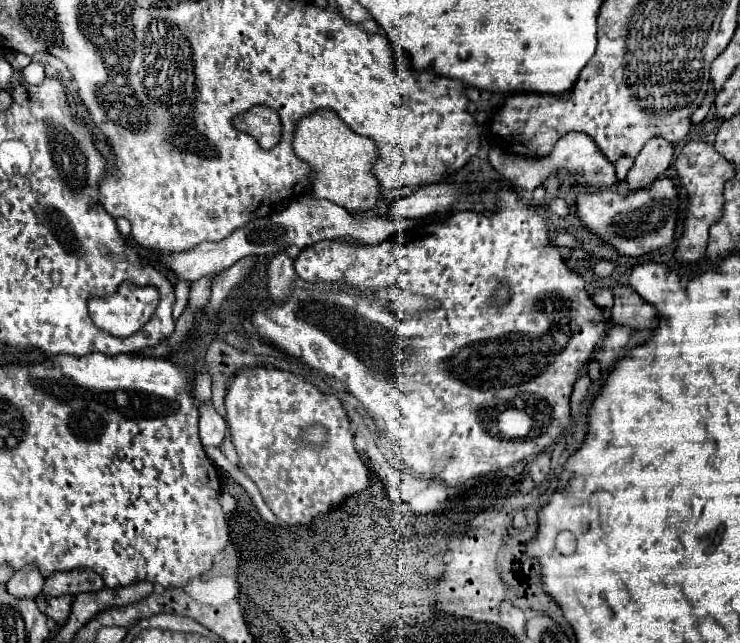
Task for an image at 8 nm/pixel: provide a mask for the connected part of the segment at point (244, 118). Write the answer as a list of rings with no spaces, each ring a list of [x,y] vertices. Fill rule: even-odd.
[[[254,106],[254,108],[234,116],[232,122],[234,122],[236,130],[250,134],[266,150],[274,148],[280,140],[280,118],[274,112],[274,108]]]

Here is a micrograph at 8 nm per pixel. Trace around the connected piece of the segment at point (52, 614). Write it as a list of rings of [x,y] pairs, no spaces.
[[[38,594],[36,604],[38,604],[38,608],[40,608],[48,618],[52,618],[52,620],[58,622],[58,624],[64,624],[66,618],[70,616],[72,596],[70,596],[70,594],[64,594],[64,596],[44,596],[44,594]]]

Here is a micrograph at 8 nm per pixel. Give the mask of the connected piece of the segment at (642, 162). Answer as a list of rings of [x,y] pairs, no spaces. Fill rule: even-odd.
[[[662,136],[650,138],[634,158],[634,164],[626,176],[630,190],[638,190],[642,186],[648,186],[648,182],[656,180],[670,166],[672,156],[674,144],[670,144]]]

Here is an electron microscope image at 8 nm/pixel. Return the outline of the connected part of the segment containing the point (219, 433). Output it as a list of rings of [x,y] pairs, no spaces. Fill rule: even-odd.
[[[200,404],[200,440],[202,446],[220,446],[226,434],[226,422],[212,404]]]

